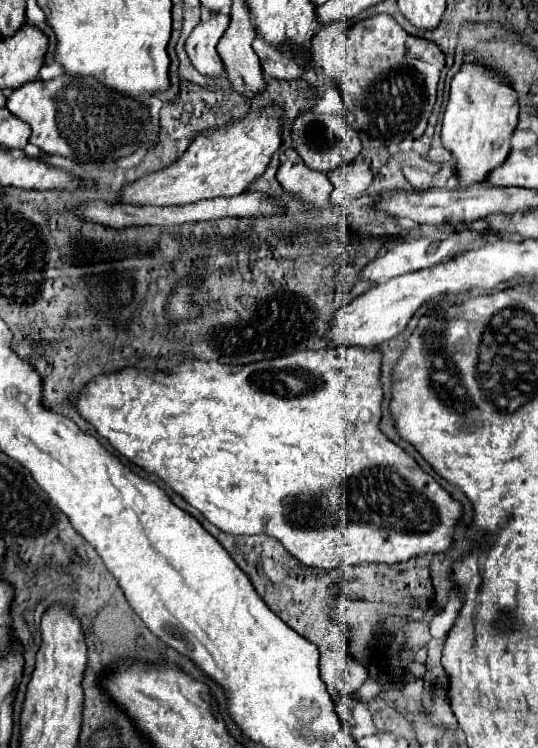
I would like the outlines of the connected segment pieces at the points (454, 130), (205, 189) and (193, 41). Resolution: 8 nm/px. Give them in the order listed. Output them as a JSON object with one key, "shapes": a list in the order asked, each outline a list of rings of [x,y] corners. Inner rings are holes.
{"shapes":[[[[467,54],[465,64],[451,82],[451,96],[441,128],[441,144],[453,156],[459,188],[487,180],[487,172],[491,172],[491,168],[499,168],[499,164],[507,160],[511,152],[511,136],[517,126],[517,114],[517,94],[503,74],[477,66],[475,56]]],[[[265,108],[261,112],[255,112],[251,116],[247,116],[247,120],[235,122],[227,128],[219,128],[219,130],[209,130],[203,132],[201,136],[197,136],[193,140],[193,144],[189,146],[189,150],[177,160],[173,162],[169,168],[163,168],[155,174],[149,174],[129,186],[123,188],[121,196],[123,196],[123,204],[155,204],[155,206],[185,206],[185,204],[193,204],[199,200],[211,200],[211,198],[219,198],[219,196],[237,196],[241,194],[257,176],[261,176],[271,160],[271,154],[279,148],[281,144],[281,110],[279,108]]],[[[211,14],[209,20],[201,20],[185,42],[185,50],[193,66],[205,76],[219,76],[223,72],[223,62],[215,50],[219,38],[229,26],[229,14]]]]}

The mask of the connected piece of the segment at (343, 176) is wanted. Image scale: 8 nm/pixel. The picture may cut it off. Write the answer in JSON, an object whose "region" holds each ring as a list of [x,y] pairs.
{"region":[[[353,162],[353,164],[347,164],[347,166],[343,166],[343,168],[337,168],[337,170],[333,170],[331,174],[329,174],[329,180],[331,180],[331,184],[333,184],[333,192],[331,192],[331,204],[339,207],[346,208],[350,203],[355,203],[353,200],[365,200],[365,199],[357,199],[361,194],[365,194],[367,192],[367,188],[371,186],[371,182],[373,182],[373,174],[371,174],[371,170],[369,170],[369,166],[365,164],[365,162]]]}

